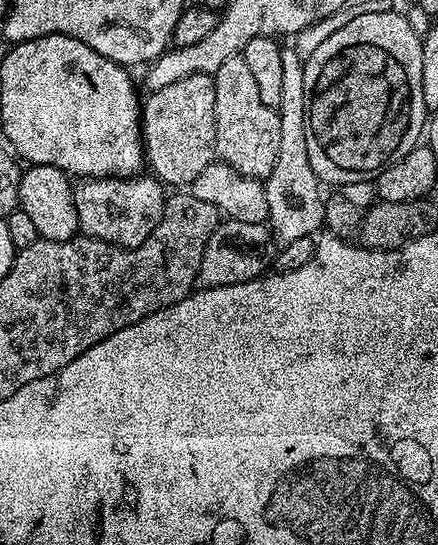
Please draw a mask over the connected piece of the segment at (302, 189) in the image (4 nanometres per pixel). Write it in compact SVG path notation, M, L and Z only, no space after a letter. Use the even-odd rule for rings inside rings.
M284 48L284 87L281 89L281 105L278 107L281 121L281 143L278 146L277 161L268 175L264 187L269 200L269 229L278 248L289 245L300 237L312 236L323 224L323 193L321 184L309 164L306 107L304 96L303 59L294 48Z

